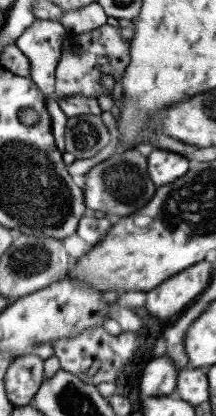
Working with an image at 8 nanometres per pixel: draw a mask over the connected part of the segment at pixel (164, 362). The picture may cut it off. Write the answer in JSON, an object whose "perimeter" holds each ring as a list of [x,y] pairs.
{"perimeter":[[[162,355],[144,365],[140,375],[142,396],[167,396],[174,394],[178,370],[170,358]]]}

